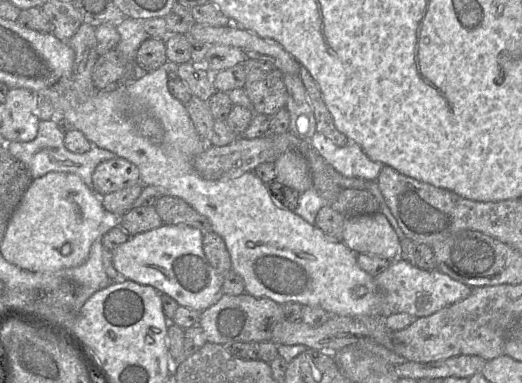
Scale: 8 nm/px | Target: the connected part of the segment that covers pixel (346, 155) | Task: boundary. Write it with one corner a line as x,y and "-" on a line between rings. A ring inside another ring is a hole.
316,132
311,138
311,144
337,172
346,178
376,181
384,166
369,159
361,147
354,142
338,147
323,134

